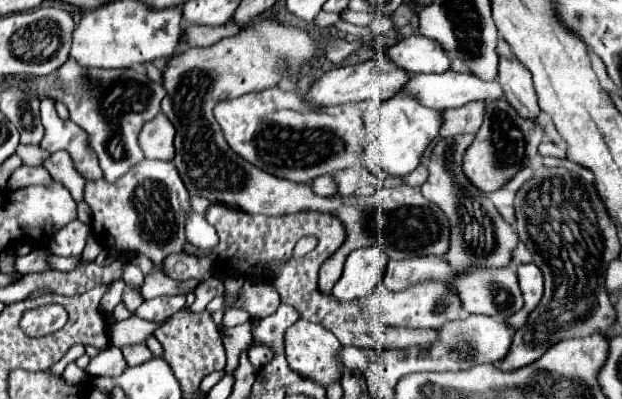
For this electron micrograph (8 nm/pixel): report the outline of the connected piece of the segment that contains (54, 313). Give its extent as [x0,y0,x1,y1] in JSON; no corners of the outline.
[20,304,66,338]

